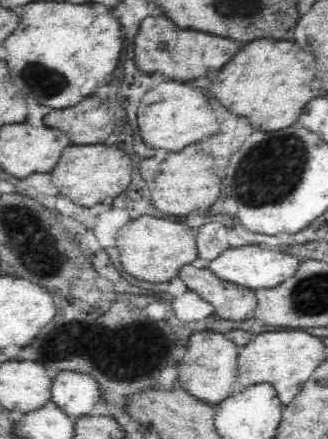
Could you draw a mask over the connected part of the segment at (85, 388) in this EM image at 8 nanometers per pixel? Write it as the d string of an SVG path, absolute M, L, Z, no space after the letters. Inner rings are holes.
M75 371L58 372L52 378L52 401L73 420L90 417L96 404L106 403L98 382Z

